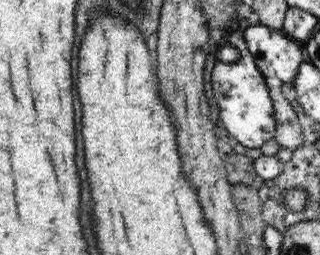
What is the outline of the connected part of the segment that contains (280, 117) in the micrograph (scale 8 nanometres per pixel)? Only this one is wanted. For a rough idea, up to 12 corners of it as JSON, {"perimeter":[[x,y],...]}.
{"perimeter":[[277,80],[268,92],[275,111],[275,140],[295,151],[304,134],[297,113]]}

